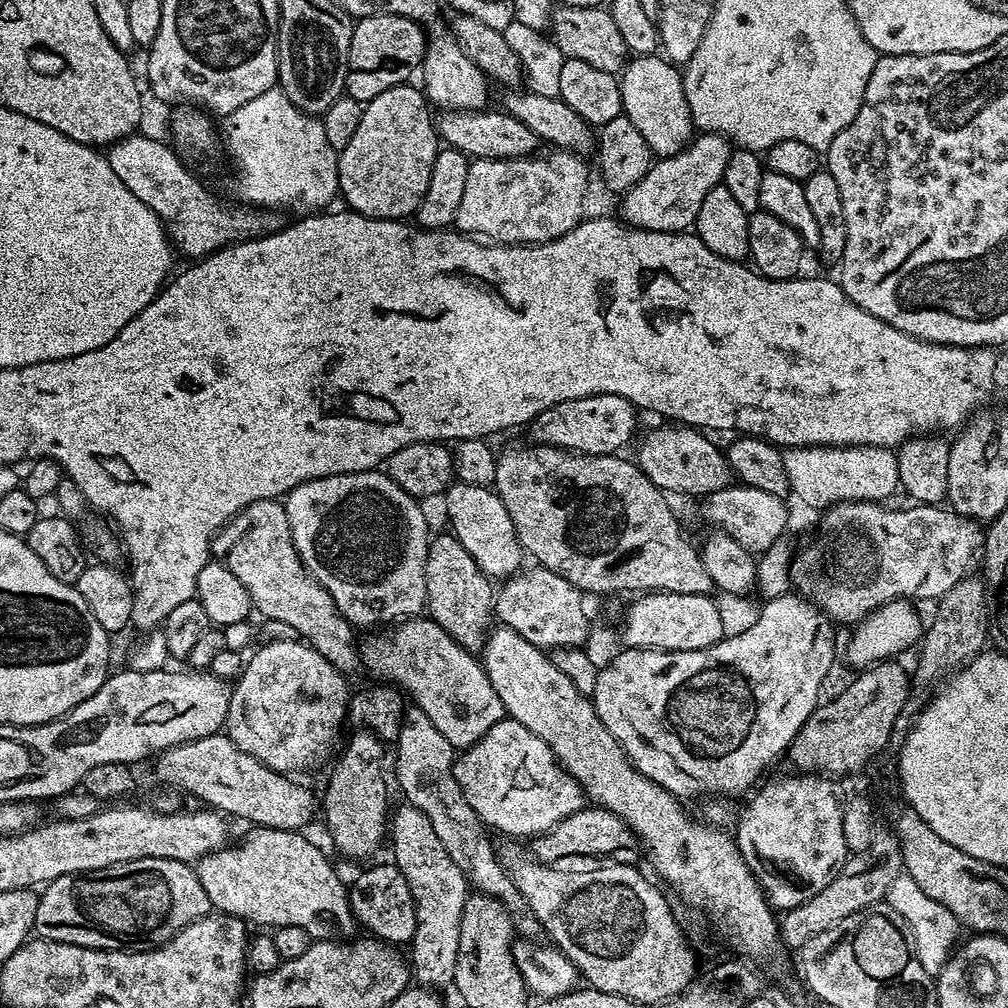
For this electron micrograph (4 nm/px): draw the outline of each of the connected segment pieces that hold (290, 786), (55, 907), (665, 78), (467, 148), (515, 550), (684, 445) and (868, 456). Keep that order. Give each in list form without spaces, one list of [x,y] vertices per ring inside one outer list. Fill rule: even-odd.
[[[217,734],[188,740],[173,748],[166,748],[155,757],[156,776],[171,789],[185,794],[189,792],[201,800],[201,805],[215,810],[225,817],[237,816],[249,820],[257,828],[278,830],[307,829],[307,824],[318,816],[318,796],[308,788],[295,784],[291,775],[275,772],[270,766],[258,762],[246,750],[238,750],[227,734]]]
[[[138,858],[102,870],[63,876],[43,885],[39,897],[35,935],[41,940],[66,942],[83,948],[140,950],[145,946],[159,946],[213,911],[206,890],[202,890],[202,882],[198,882],[195,867],[183,860],[166,858]]]
[[[660,54],[636,56],[625,64],[619,82],[623,115],[628,116],[638,134],[646,138],[646,146],[650,146],[653,157],[663,158],[681,152],[694,136],[681,69]]]
[[[444,110],[435,117],[436,135],[449,148],[457,148],[459,152],[472,160],[513,160],[533,155],[537,151],[538,138],[522,122],[497,110],[477,110],[474,112],[458,112]]]
[[[453,482],[442,493],[443,500],[444,512],[448,515],[447,527],[458,538],[458,542],[462,542],[466,554],[470,554],[470,558],[484,571],[485,576],[507,578],[521,571],[522,547],[516,537],[514,522],[495,490]]]
[[[668,426],[672,428],[656,428],[653,432],[648,432],[644,436],[644,441],[640,444],[640,449],[634,455],[635,463],[639,464],[641,470],[658,486],[665,494],[677,492],[680,496],[700,496],[707,498],[712,492],[717,492],[729,487],[733,483],[734,477],[728,469],[728,457],[712,440],[707,440],[703,431],[691,426]]]
[[[800,447],[783,451],[789,491],[810,508],[827,509],[846,501],[881,503],[899,489],[898,462],[893,451],[880,447]]]

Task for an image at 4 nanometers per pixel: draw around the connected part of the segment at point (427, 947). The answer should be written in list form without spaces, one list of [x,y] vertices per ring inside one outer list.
[[[400,802],[397,808],[395,805],[390,816],[390,844],[391,840],[391,859],[402,878],[406,878],[406,886],[410,886],[416,911],[416,929],[410,941],[411,971],[421,985],[443,989],[443,984],[451,985],[454,981],[460,919],[470,894],[468,878],[462,869],[454,866],[454,858],[446,854],[446,846],[442,846],[442,838],[434,834],[430,818],[410,803]]]

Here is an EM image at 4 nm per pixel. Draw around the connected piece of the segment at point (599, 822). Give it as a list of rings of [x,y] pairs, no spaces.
[[[599,806],[579,808],[570,818],[558,822],[548,832],[542,832],[531,841],[531,855],[540,864],[551,864],[567,872],[602,870],[606,866],[635,865],[642,856],[642,845],[625,820]]]

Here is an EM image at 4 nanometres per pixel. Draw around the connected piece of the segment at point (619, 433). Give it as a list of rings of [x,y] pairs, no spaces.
[[[598,394],[577,400],[558,402],[558,406],[550,406],[550,410],[542,410],[530,425],[531,439],[537,444],[548,444],[552,448],[565,448],[567,452],[582,452],[586,456],[611,456],[619,453],[620,448],[628,444],[628,439],[636,432],[636,415],[638,409],[626,398],[618,394]]]

